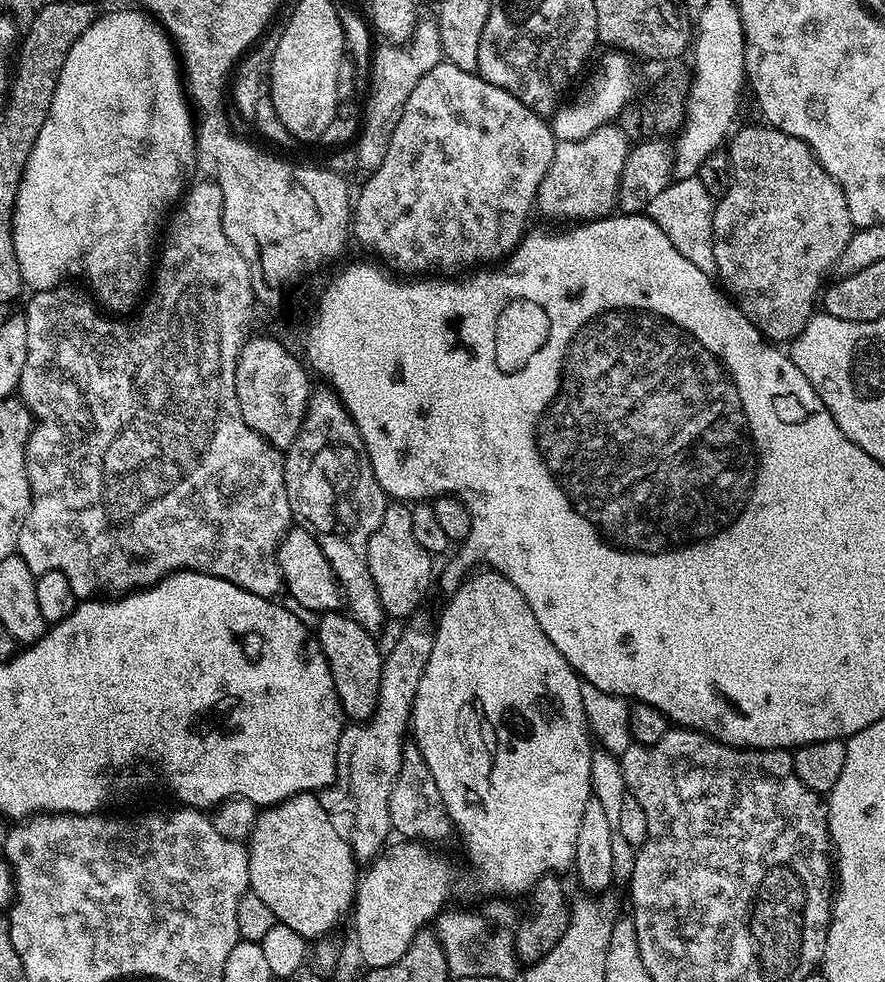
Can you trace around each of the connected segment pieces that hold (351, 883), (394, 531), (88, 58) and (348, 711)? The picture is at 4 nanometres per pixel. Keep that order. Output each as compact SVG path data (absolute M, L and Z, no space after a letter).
M301 792L299 796L291 796L281 804L265 807L257 815L252 835L246 841L250 891L258 894L258 898L262 898L262 902L266 902L270 910L274 910L276 921L290 926L308 942L327 937L324 935L334 931L336 923L354 908L358 887L358 861L348 845L347 835L341 829L339 832L336 824L337 821L322 806L319 795Z
M389 502L368 547L370 578L374 578L374 586L378 586L378 598L384 607L385 617L388 618L410 615L423 602L428 587L431 584L433 587L434 584L433 557L422 550L422 546L418 546L410 523L411 513L411 507L407 503Z
M140 10L112 12L109 16L97 15L92 25L76 39L74 46L70 46L70 54L66 54L66 62L62 62L62 74L58 74L58 90L54 90L54 102L50 102L50 114L42 130L38 130L34 150L26 162L26 170L18 186L18 198L14 202L12 215L12 233L14 234L14 254L18 254L18 270L22 270L25 285L29 289L45 292L51 288L59 288L65 282L72 282L68 280L81 280L89 288L87 291L94 297L95 303L105 313L131 313L141 303L142 293L149 283L162 225L169 219L170 213L183 197L186 191L184 179L188 176L188 167L191 164L193 167L196 159L194 112L190 107L190 97L186 91L185 81L182 79L182 65L172 37L151 15Z
M340 610L323 613L314 635L328 660L330 674L334 678L334 690L340 699L341 713L352 722L368 720L376 713L382 682L382 652L376 649L377 637L358 626L356 619Z

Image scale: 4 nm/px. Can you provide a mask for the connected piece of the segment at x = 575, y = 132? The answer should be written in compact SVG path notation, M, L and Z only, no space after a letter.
M608 50L605 53L596 73L589 78L588 85L577 94L576 100L569 99L561 103L552 113L550 123L557 141L581 140L586 138L586 134L594 134L594 130L598 130L603 124L613 123L625 111L623 108L635 98L636 72L632 69L633 57L619 50Z

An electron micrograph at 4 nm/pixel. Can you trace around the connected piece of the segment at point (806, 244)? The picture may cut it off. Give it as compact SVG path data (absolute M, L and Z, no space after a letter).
M760 122L750 125L749 128L739 128L737 127L731 133L730 143L726 148L732 163L732 184L729 186L726 195L715 201L712 210L712 249L714 250L714 262L716 263L715 275L718 277L723 291L731 297L736 307L742 310L744 317L763 334L765 340L769 342L780 342L776 340L791 342L802 334L806 322L814 315L812 303L815 300L817 303L818 293L825 283L824 275L835 269L837 260L839 260L850 242L854 225L850 218L850 210L846 206L846 196L842 194L838 182L834 182L834 178L830 178L830 174L826 174L826 170L816 161L815 154L812 153L812 149L809 148L806 142L802 142L785 132L779 132L777 128L767 127Z

